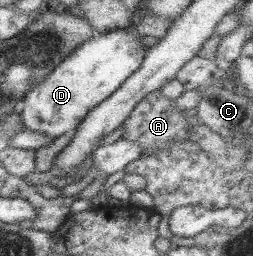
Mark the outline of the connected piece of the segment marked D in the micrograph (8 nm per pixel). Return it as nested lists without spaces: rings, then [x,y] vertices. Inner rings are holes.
[[[120,29],[95,33],[90,39],[80,43],[52,72],[36,82],[30,82],[19,112],[22,129],[54,139],[76,129],[88,110],[102,99],[108,98],[140,67],[147,50],[143,47],[138,34]]]

